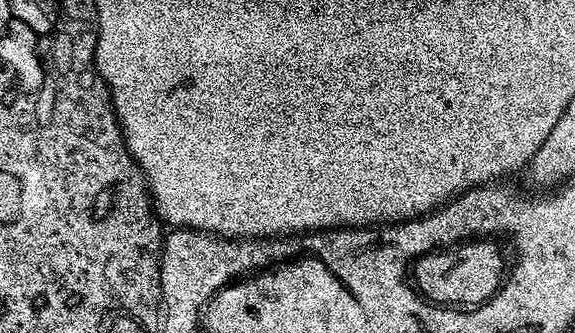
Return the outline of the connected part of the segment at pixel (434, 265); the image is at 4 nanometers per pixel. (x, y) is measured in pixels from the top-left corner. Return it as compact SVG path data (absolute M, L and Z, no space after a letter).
M490 238L469 239L465 243L454 246L462 256L478 256L478 264L470 264L470 272L474 272L474 280L466 280L462 276L462 264L458 264L458 272L450 268L450 280L446 280L446 260L426 260L423 256L413 261L412 284L428 301L456 302L457 307L465 310L490 300L504 283L508 272L508 260L502 257L501 243Z

